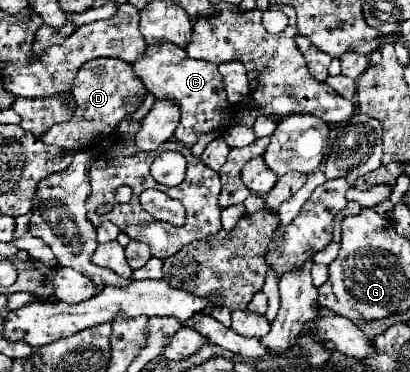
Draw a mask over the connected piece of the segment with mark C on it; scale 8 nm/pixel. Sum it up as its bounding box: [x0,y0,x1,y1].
[132,43,232,147]

